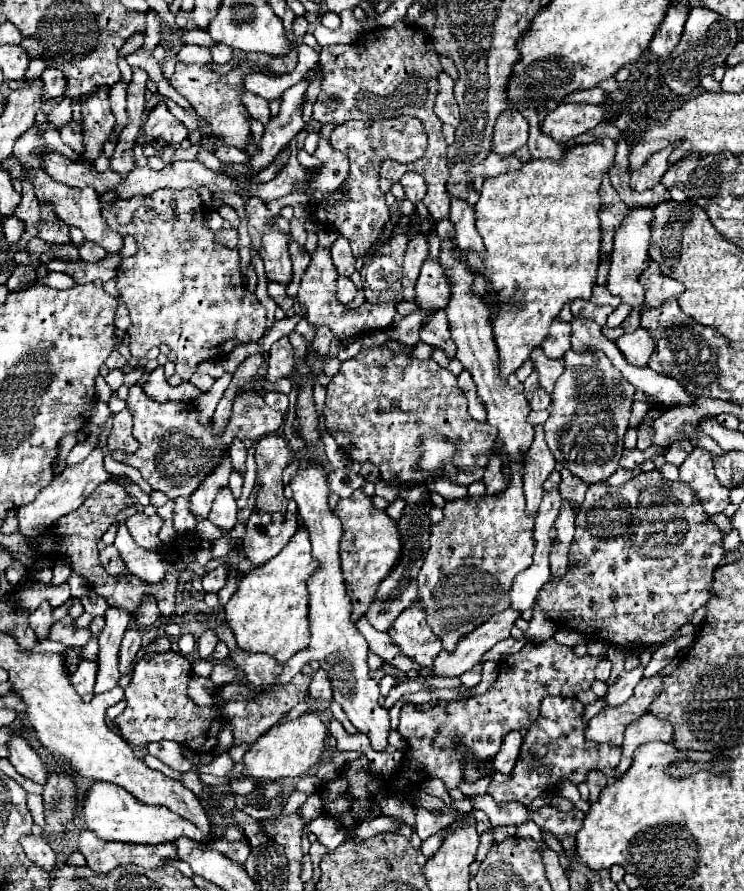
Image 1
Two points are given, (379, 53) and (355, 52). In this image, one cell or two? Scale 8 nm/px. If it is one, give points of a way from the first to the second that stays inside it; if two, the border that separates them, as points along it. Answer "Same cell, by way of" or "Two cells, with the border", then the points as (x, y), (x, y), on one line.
Same cell, by way of (352, 61)

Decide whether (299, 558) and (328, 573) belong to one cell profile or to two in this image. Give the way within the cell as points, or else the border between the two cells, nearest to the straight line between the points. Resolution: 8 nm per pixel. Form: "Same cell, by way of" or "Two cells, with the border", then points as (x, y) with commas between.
Two cells, with the border (310, 625), (307, 584), (311, 574), (314, 574), (315, 570), (319, 569), (319, 561), (312, 557), (309, 531), (301, 523)

